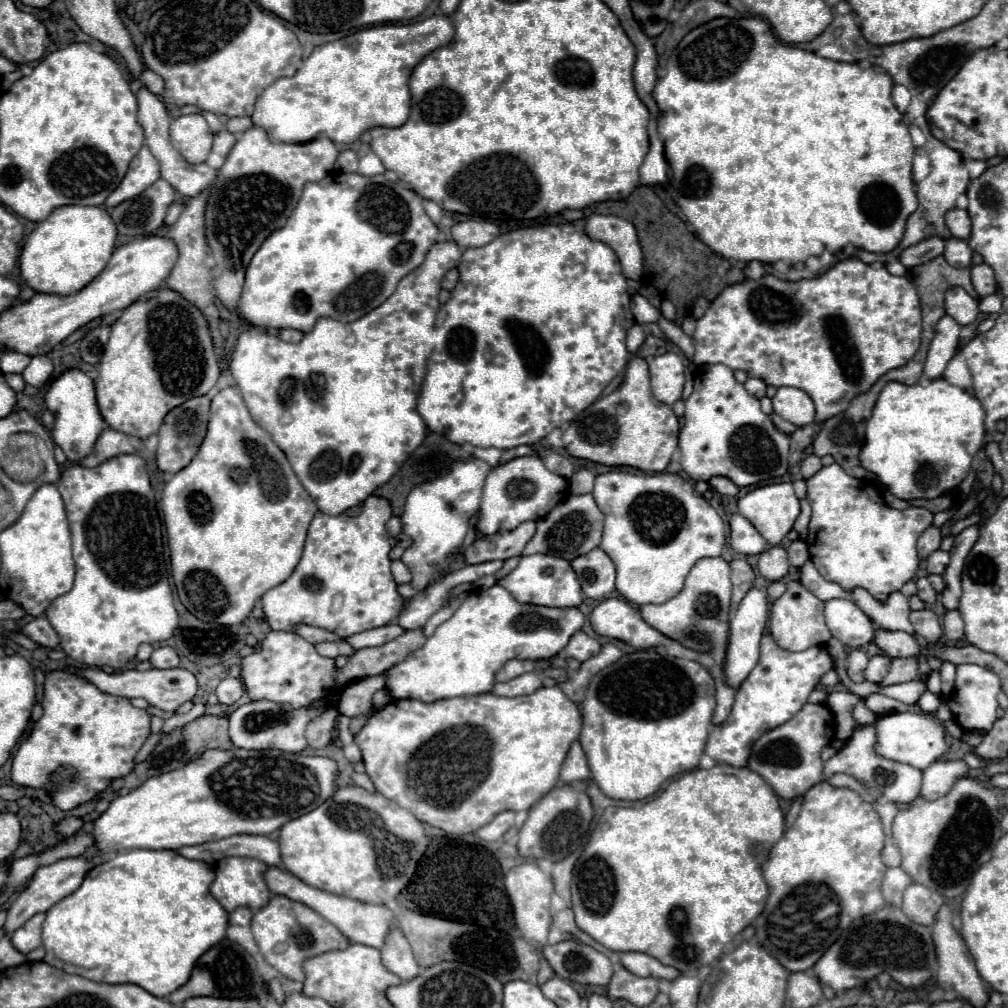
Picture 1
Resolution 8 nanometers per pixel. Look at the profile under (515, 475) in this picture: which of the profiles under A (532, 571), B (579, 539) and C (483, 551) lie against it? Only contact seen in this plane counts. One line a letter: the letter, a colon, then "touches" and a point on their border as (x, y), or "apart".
A: apart
B: touches (553, 508)
C: touches (510, 529)

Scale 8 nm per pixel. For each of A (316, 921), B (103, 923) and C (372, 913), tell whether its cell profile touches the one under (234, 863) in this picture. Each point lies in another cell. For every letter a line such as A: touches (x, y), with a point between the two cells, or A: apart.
A: touches (264, 905)
B: touches (215, 897)
C: touches (267, 882)

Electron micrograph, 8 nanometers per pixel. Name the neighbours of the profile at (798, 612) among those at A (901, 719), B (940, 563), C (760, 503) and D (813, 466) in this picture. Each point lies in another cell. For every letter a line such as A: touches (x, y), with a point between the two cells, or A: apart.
A: apart
B: apart
C: apart
D: apart

